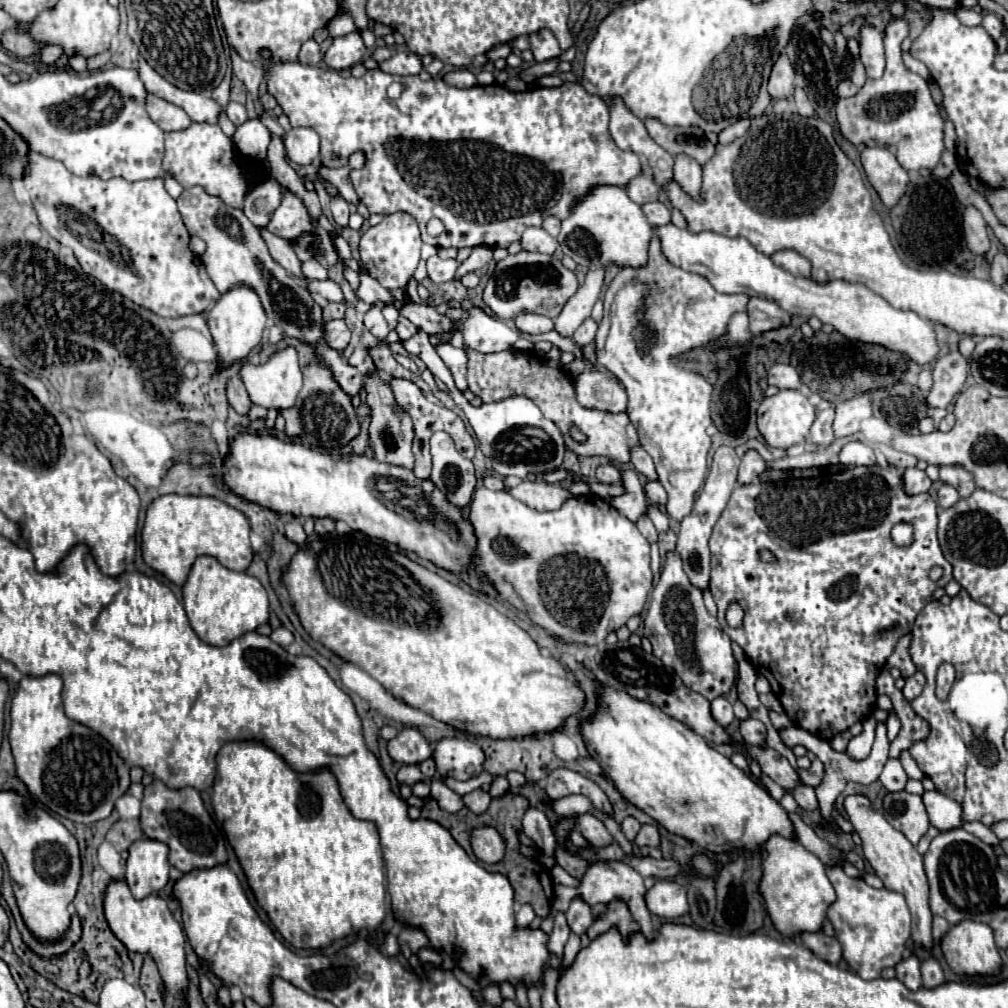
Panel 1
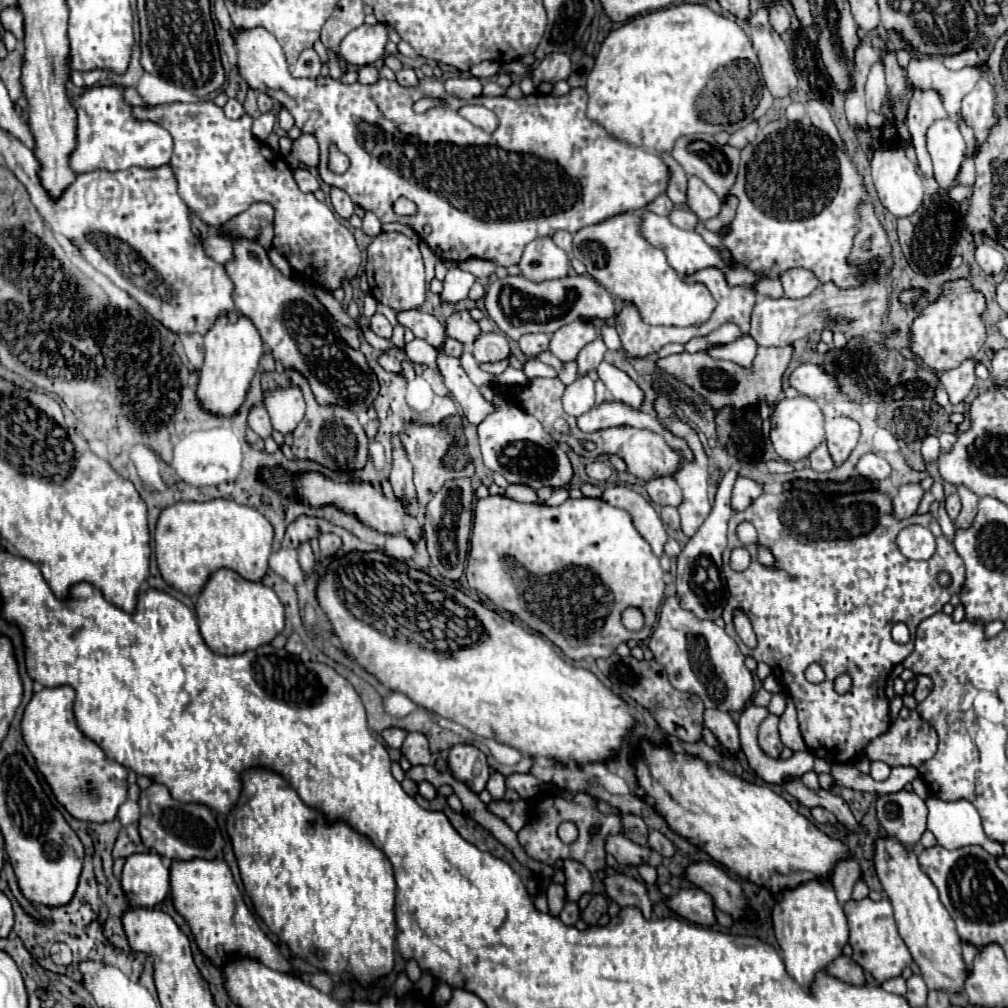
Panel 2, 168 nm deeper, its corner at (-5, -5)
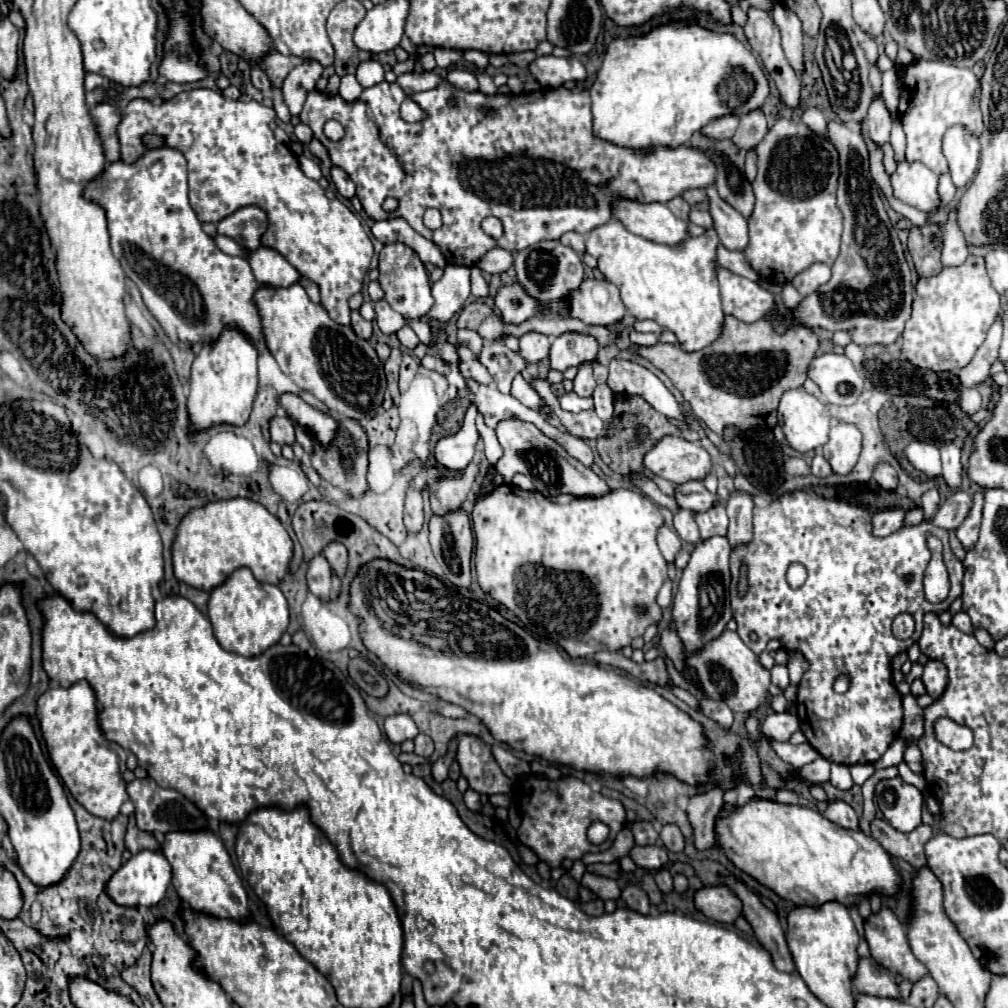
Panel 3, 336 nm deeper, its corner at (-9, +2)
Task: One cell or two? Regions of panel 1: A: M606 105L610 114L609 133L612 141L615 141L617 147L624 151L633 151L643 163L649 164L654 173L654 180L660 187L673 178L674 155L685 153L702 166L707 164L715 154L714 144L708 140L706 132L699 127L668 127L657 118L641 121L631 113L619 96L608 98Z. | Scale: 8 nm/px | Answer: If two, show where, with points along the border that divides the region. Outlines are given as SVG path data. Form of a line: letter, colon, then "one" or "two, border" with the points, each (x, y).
A: two, border (643, 121), (646, 132), (673, 155)

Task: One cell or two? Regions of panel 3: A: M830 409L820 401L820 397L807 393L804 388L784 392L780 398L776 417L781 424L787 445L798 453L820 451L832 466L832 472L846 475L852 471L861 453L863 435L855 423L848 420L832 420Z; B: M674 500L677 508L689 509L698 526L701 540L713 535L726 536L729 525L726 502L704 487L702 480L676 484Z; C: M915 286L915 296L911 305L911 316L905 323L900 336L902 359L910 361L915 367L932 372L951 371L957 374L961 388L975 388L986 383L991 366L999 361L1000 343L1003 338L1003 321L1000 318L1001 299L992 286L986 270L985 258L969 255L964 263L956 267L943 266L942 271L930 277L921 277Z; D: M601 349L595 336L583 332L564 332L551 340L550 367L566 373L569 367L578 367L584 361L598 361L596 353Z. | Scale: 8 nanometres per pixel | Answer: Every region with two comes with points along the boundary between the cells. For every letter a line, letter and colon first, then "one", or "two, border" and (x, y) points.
A: two, border (832, 420), (828, 429), (827, 441), (820, 450)
B: two, border (718, 499), (709, 507), (693, 512)
C: two, border (999, 316), (989, 327), (985, 338), (970, 360), (957, 373)
D: one

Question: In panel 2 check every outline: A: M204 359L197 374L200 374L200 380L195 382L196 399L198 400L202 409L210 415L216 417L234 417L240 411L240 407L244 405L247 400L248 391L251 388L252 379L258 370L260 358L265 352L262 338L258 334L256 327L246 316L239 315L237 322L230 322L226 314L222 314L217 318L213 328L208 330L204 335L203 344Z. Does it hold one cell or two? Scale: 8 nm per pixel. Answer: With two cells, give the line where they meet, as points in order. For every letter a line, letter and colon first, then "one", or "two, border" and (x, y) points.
A: one

